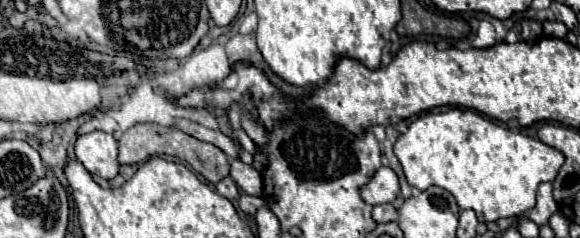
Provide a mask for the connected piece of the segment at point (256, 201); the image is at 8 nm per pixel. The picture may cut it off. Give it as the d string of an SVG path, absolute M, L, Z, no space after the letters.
M242 193L240 199L238 199L238 207L248 215L254 215L262 205L264 205L262 197L254 197L254 195L248 195L248 193Z

